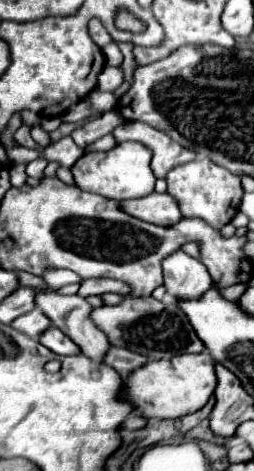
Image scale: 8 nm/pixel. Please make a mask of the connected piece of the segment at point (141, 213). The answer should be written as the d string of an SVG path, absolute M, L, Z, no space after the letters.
M150 193L148 197L142 197L142 199L122 201L120 207L126 213L130 213L146 223L154 223L154 225L162 225L162 227L170 227L182 219L178 201L168 193Z

